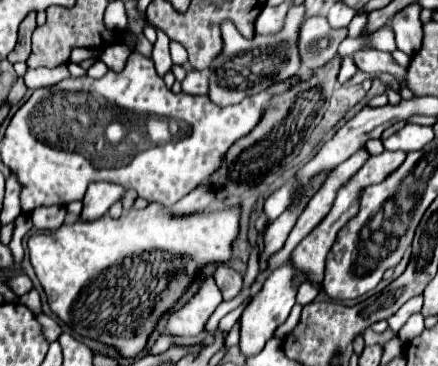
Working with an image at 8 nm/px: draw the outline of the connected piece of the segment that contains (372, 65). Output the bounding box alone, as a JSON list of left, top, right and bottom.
[352,50,412,100]

